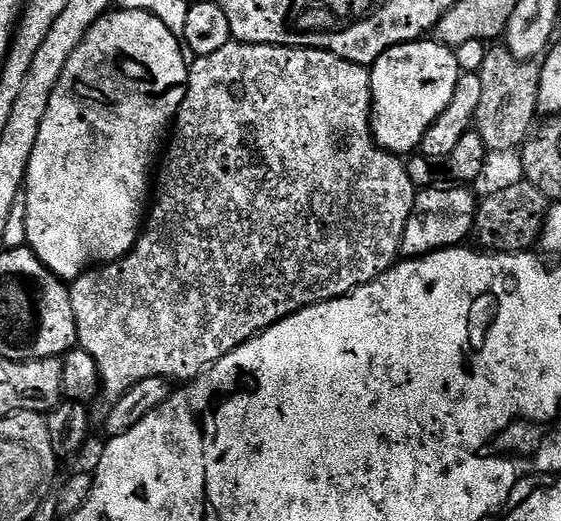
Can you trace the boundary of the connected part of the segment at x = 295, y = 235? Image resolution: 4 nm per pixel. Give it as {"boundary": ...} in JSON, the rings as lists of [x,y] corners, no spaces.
{"boundary":[[[232,41],[226,43],[221,49],[217,49],[217,53],[198,56],[190,64],[185,86],[187,89],[185,101],[179,107],[179,113],[173,120],[173,130],[170,132],[165,154],[157,167],[157,178],[153,183],[153,202],[150,204],[149,214],[145,219],[145,230],[140,234],[135,247],[124,259],[119,259],[115,263],[104,263],[98,267],[92,267],[91,270],[74,280],[69,287],[71,300],[73,301],[73,317],[77,325],[77,343],[82,351],[89,353],[89,357],[93,357],[93,361],[99,370],[101,395],[102,398],[107,398],[107,401],[120,399],[129,389],[133,389],[133,385],[137,385],[137,381],[145,381],[149,377],[161,377],[168,381],[197,379],[212,363],[216,363],[218,359],[225,357],[233,349],[241,346],[242,343],[248,343],[254,335],[269,330],[271,326],[280,323],[285,317],[289,317],[306,307],[324,303],[330,299],[339,299],[342,295],[348,295],[351,291],[356,291],[359,287],[372,283],[380,275],[390,271],[400,258],[399,246],[401,245],[401,237],[405,233],[405,221],[409,221],[411,211],[415,207],[417,186],[415,187],[410,173],[407,172],[406,165],[403,164],[406,162],[400,156],[392,155],[391,152],[378,147],[375,144],[375,138],[371,136],[371,72],[364,64],[350,63],[333,53],[318,51],[312,47],[274,47],[273,45],[261,45],[260,43],[237,43]]]}

